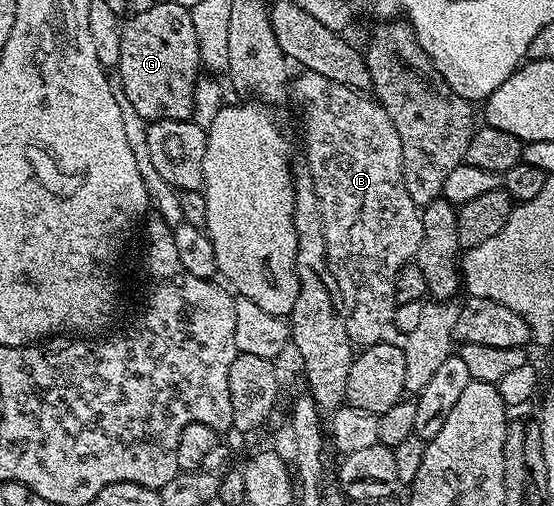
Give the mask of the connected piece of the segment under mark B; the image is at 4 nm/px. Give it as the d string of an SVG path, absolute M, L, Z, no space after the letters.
M304 70L294 78L294 94L300 97L300 106L304 109L304 150L308 153L306 165L308 171L312 173L314 180L314 192L320 201L322 208L322 224L324 225L324 239L326 240L326 256L328 257L328 267L336 281L336 294L338 295L338 305L344 316L346 332L350 340L357 347L363 348L375 342L385 341L386 332L389 333L392 326L392 314L395 312L397 304L394 296L394 284L398 272L407 262L415 259L418 252L418 244L422 244L422 220L420 219L421 207L410 200L410 192L406 192L406 180L402 176L402 140L398 140L398 132L394 129L394 124L390 116L380 107L375 97L367 93L350 88L346 84L338 84L335 80L326 80L326 76L318 76L318 72Z

